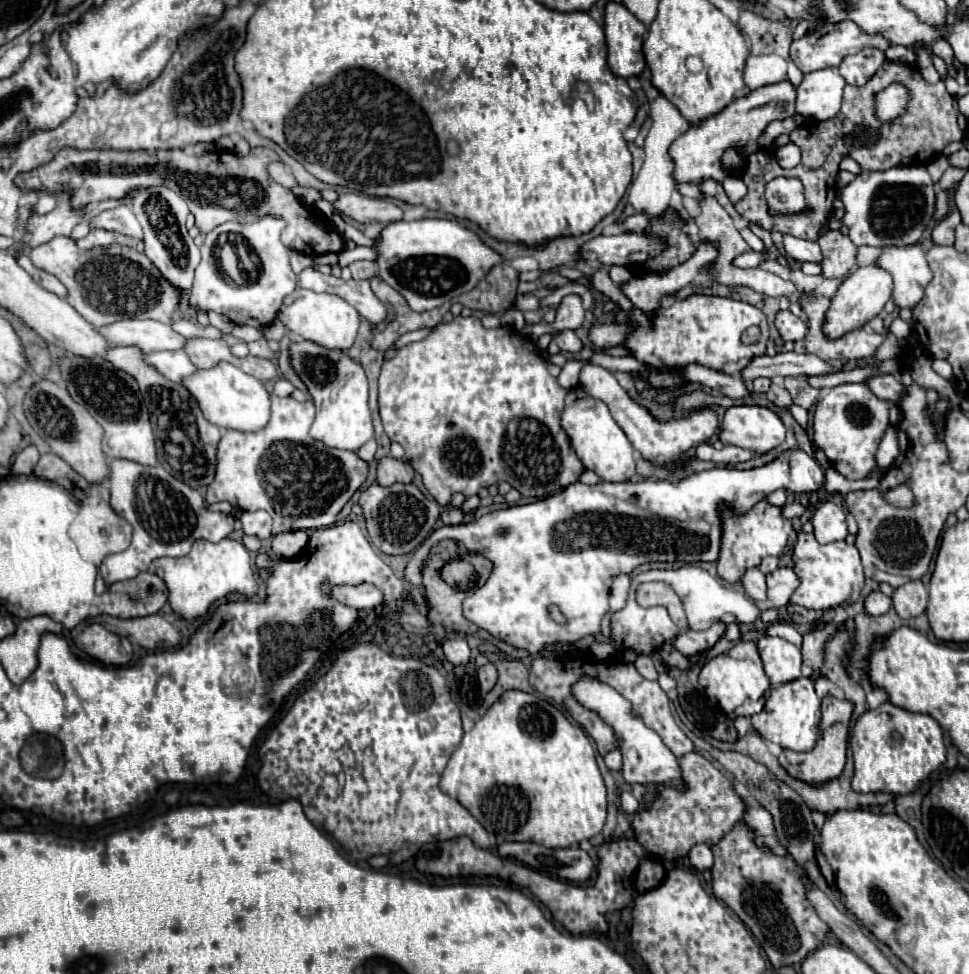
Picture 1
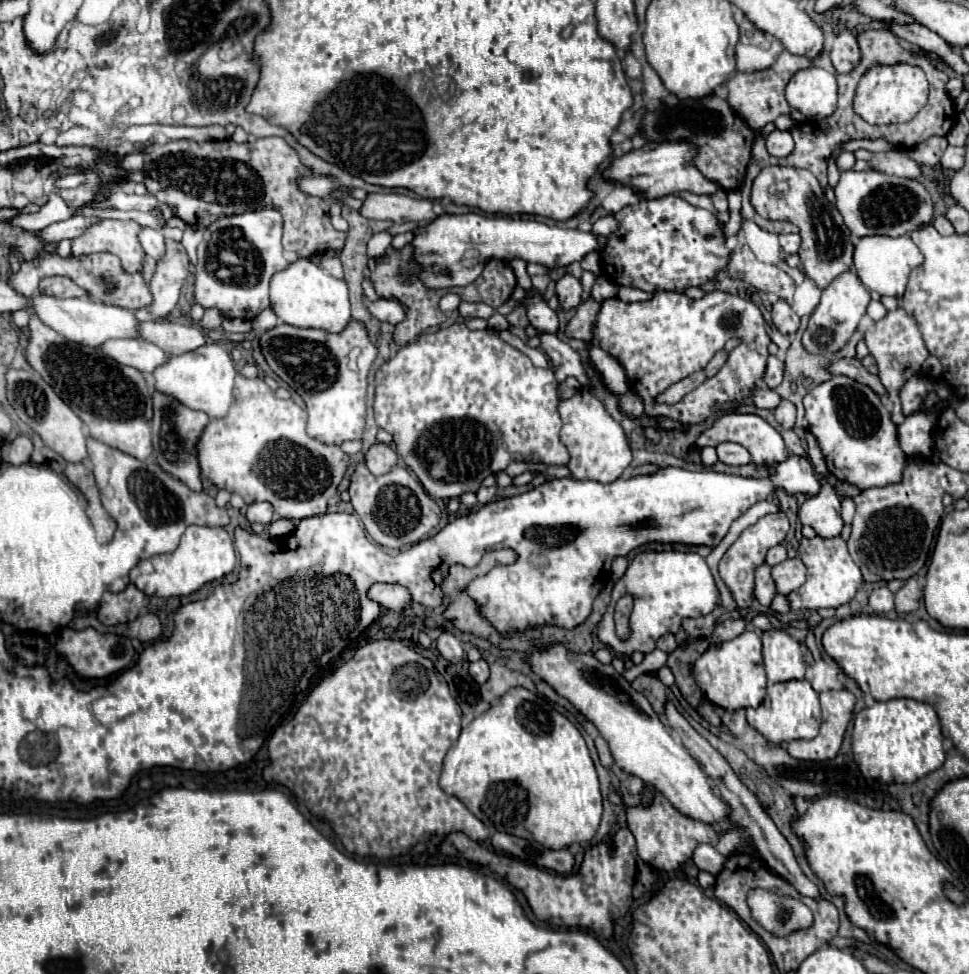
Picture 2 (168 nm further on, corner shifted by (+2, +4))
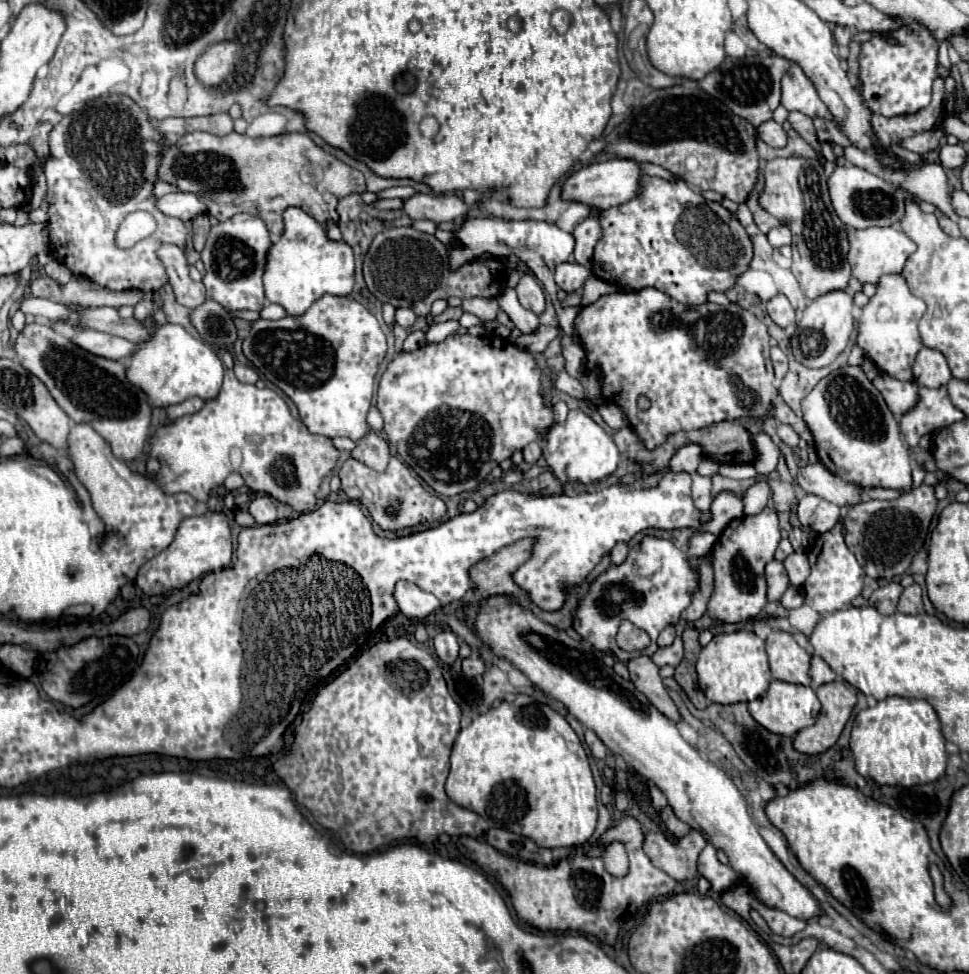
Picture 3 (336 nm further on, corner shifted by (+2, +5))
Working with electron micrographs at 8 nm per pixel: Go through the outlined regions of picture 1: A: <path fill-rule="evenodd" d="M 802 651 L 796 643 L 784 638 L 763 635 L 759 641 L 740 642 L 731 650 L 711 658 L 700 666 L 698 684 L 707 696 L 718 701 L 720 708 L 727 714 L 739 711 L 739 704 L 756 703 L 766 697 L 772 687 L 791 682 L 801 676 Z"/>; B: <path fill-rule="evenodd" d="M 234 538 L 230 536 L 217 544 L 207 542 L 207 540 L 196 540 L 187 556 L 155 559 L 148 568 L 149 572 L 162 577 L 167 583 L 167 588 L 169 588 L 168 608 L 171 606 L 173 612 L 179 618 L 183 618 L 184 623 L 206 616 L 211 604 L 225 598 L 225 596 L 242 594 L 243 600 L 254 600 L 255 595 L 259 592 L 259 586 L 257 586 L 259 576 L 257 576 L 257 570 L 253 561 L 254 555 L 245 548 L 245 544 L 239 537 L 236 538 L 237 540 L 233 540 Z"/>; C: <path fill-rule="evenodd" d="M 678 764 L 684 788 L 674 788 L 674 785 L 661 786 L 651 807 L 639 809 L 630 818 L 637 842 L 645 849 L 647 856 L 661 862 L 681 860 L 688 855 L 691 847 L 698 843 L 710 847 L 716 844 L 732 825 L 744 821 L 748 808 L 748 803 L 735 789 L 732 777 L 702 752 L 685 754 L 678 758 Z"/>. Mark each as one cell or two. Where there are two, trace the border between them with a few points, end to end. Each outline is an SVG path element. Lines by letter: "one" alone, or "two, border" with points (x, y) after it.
A: two, border (756, 641), (756, 650), (771, 687)
B: one
C: one

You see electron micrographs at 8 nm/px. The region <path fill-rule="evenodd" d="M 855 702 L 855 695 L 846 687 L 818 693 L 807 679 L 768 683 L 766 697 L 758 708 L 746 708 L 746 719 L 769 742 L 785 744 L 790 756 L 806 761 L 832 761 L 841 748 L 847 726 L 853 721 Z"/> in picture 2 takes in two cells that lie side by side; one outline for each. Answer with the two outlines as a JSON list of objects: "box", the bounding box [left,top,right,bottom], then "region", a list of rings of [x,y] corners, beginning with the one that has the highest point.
[{"box":[746,679,822,745],"region":[[[807,679],[768,683],[766,697],[758,708],[746,708],[746,719],[774,745],[786,744],[792,740],[815,738],[822,723],[819,693],[814,692]]]},{"box":[785,687,856,761],"region":[[[846,687],[821,692],[819,700],[822,723],[817,736],[785,744],[789,755],[799,760],[832,761],[841,748],[847,726],[853,721],[856,697]]]}]

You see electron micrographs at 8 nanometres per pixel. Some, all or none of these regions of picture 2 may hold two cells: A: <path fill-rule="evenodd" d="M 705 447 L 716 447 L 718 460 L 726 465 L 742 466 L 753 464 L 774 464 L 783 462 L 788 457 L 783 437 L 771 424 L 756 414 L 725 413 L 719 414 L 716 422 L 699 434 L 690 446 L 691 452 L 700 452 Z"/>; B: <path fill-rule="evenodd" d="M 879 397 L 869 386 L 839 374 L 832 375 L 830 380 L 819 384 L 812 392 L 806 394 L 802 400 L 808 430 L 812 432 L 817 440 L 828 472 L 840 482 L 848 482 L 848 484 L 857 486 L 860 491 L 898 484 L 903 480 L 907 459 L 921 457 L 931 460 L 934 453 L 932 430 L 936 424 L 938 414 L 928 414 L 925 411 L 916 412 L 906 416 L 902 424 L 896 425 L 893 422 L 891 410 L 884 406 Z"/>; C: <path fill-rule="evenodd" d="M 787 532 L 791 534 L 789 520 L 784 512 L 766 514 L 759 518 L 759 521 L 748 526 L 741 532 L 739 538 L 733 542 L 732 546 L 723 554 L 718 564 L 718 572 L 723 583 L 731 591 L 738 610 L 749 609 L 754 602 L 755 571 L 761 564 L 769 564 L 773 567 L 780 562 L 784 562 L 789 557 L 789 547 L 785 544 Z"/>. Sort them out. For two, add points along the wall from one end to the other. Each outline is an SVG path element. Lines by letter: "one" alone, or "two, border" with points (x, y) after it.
A: two, border (716, 447), (724, 441), (740, 443), (750, 455), (750, 461)
B: two, border (898, 425), (898, 444), (908, 458)
C: two, border (784, 543), (781, 542), (773, 545), (766, 552), (766, 562)

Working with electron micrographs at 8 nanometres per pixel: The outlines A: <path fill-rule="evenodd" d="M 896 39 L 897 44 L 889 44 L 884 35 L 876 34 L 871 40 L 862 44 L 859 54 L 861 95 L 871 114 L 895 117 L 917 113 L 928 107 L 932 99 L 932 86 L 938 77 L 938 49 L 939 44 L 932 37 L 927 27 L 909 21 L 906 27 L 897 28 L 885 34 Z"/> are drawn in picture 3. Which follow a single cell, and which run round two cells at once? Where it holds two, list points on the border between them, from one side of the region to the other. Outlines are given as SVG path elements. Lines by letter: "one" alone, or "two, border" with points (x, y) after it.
A: one

